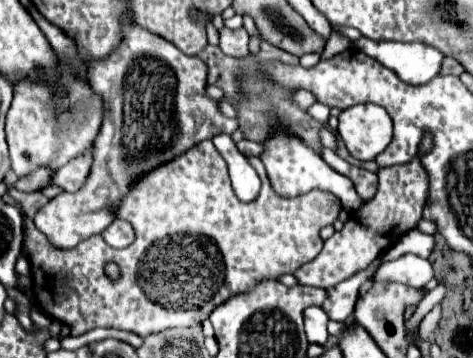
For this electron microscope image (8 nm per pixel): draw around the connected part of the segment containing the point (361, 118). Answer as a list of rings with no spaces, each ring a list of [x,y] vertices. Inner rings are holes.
[[[350,106],[338,120],[338,134],[358,160],[374,160],[392,140],[392,120],[382,106]]]

